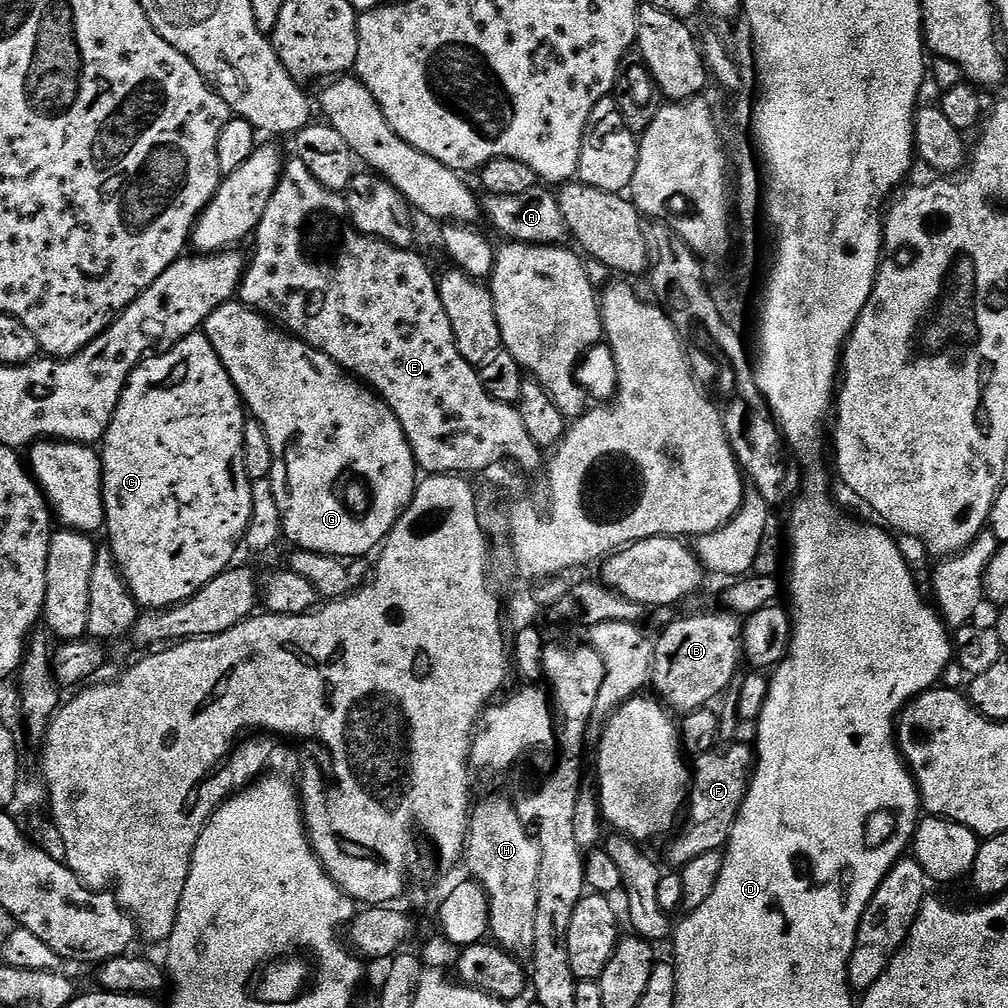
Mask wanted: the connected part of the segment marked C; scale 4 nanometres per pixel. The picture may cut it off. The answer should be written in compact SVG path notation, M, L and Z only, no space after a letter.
M193 334L182 338L167 352L149 355L140 361L140 365L128 375L128 384L124 387L122 398L116 407L114 418L108 427L108 433L102 441L102 459L104 462L104 522L108 532L107 547L111 548L116 565L124 576L133 598L144 610L173 608L184 600L189 600L206 582L218 578L218 574L233 567L236 551L248 535L248 523L252 517L252 485L254 481L246 474L244 457L244 422L246 405L240 399L240 392L234 386L226 366L222 366L220 355L203 334Z

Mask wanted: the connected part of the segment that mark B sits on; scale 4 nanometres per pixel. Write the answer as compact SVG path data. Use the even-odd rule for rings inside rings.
M727 610L719 611L684 616L655 637L650 684L673 713L687 714L709 707L711 700L723 697L737 679L736 667L742 664L742 620Z

